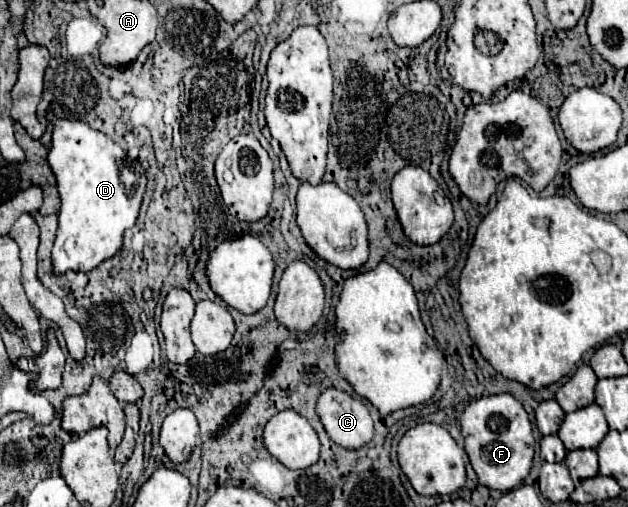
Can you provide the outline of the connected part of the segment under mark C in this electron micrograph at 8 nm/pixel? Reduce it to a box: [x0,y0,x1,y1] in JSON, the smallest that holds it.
[316,387,374,449]

